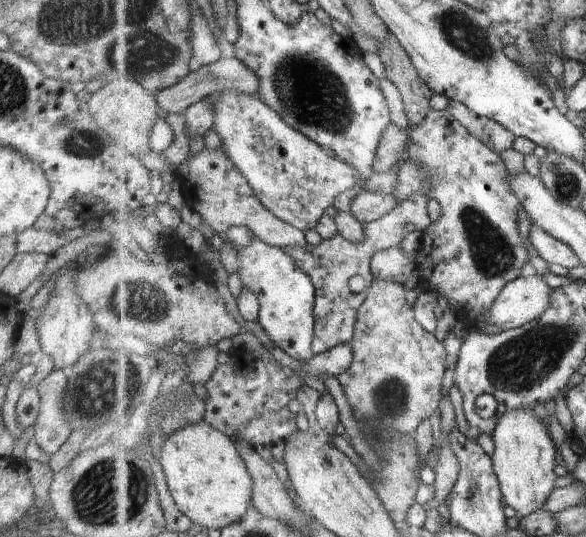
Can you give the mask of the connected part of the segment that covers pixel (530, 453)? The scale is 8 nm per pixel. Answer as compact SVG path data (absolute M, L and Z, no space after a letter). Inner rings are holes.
M534 408L508 410L498 423L493 436L496 446L493 458L498 478L501 479L505 502L517 511L517 517L520 519L544 509L556 489L556 466L561 460L544 421L536 416Z

